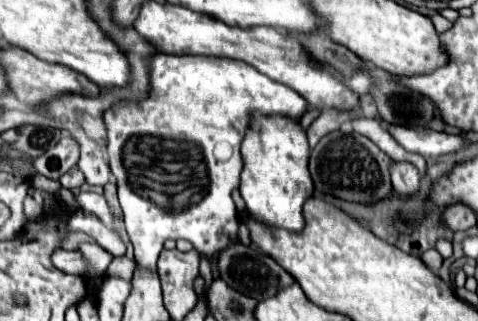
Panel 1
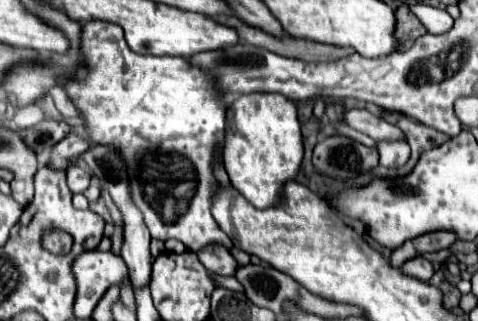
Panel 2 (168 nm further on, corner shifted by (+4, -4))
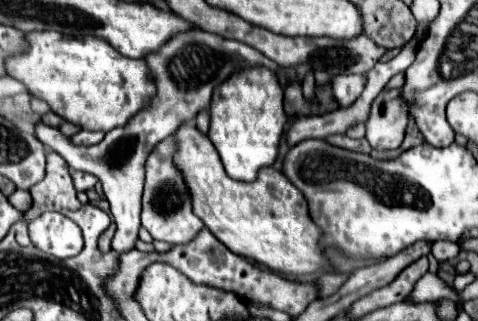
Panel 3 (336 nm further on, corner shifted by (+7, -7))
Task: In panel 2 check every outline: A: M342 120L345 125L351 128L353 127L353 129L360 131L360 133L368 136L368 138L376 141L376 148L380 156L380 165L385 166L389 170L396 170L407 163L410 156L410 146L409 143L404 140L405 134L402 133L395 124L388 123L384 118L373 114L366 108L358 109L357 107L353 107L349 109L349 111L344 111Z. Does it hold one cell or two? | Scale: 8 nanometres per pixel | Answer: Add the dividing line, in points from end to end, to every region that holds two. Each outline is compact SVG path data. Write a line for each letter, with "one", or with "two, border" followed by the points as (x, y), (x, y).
A: two, border (403, 140), (381, 139), (376, 142)

